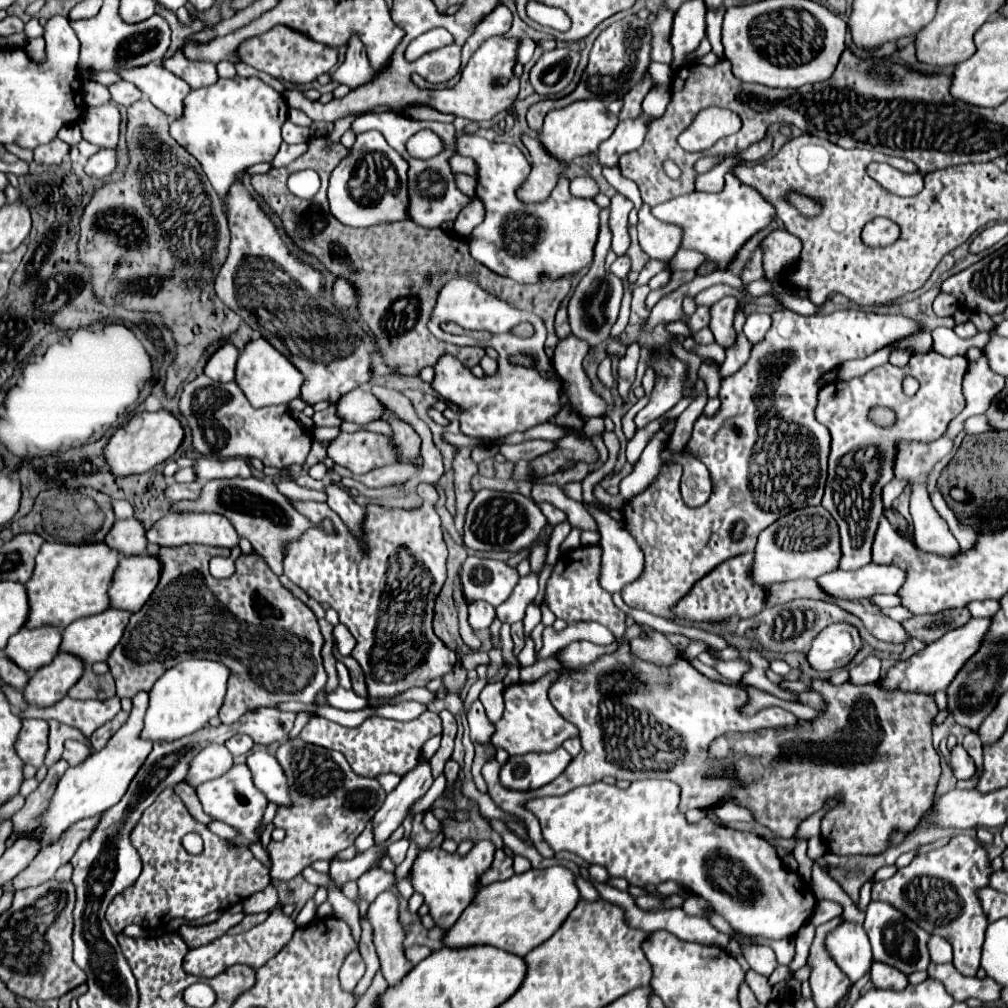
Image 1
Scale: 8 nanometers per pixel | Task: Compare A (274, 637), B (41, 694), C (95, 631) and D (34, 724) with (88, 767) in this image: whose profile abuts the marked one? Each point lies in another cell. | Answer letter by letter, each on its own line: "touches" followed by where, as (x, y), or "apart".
A: touches (139, 691)
B: apart
C: apart
D: apart

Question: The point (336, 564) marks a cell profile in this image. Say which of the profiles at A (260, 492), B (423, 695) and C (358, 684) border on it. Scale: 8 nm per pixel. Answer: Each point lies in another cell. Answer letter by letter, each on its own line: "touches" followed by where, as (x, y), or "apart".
A: touches (298, 535)
B: touches (402, 693)
C: touches (362, 672)

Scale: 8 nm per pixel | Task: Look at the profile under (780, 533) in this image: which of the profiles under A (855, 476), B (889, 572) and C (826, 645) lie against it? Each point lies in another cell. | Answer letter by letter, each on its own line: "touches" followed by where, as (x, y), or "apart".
A: touches (838, 531)
B: touches (827, 572)
C: apart

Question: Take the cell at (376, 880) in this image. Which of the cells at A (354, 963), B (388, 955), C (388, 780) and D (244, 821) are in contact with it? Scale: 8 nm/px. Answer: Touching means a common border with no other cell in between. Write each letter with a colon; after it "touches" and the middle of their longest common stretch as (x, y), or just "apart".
A: apart
B: touches (378, 895)
C: apart
D: apart

